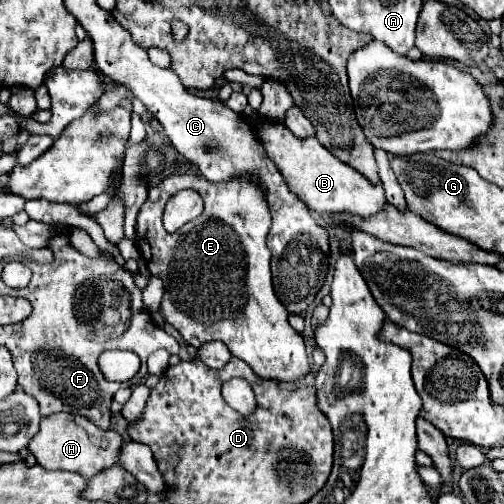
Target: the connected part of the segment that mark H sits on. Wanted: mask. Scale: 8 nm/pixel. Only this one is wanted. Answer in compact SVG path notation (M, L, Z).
M56 412L54 416L46 416L40 422L40 432L30 440L28 448L36 456L36 462L46 470L70 470L78 472L84 478L92 478L104 468L110 468L118 462L120 448L124 440L122 436L108 428L102 430L84 416L68 414L68 412Z

